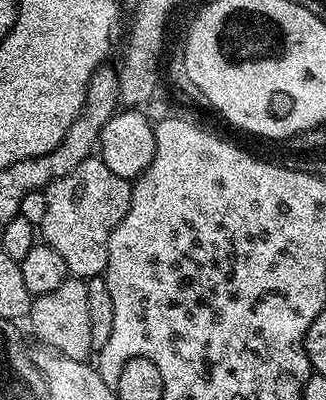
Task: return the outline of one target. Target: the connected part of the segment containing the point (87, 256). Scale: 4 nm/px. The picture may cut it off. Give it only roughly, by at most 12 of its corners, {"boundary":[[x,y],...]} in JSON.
{"boundary":[[102,159],[45,188],[42,242],[98,279],[132,184]]}

